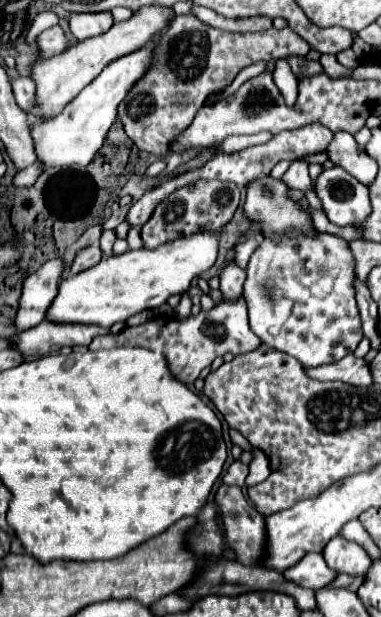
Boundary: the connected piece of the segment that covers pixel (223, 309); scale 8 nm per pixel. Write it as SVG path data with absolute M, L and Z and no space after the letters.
M238 296L234 300L220 302L210 310L200 310L198 314L190 314L182 320L176 320L174 316L156 316L142 326L124 328L116 336L114 334L96 336L88 348L102 350L102 348L116 348L116 346L146 346L152 350L160 350L166 354L174 376L184 384L192 384L198 378L200 370L212 364L216 356L224 356L226 352L232 352L236 356L240 352L250 352L258 344L260 344L260 338L248 326L248 310L246 310L244 296Z

